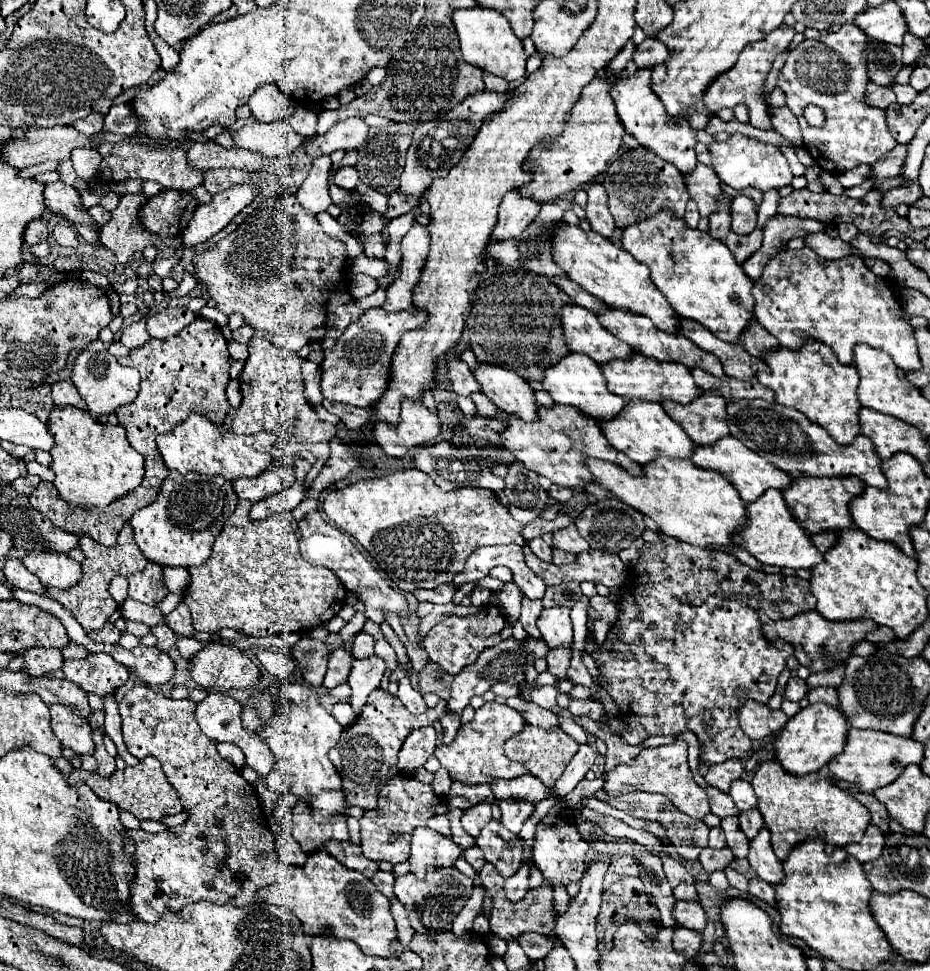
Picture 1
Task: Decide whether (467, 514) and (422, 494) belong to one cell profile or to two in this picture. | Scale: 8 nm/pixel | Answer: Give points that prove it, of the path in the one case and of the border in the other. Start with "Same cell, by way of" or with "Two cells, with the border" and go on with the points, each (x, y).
Same cell, by way of (446, 519)

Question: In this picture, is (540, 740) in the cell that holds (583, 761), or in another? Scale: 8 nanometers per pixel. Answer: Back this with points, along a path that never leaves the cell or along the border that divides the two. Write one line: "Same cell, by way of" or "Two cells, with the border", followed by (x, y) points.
Two cells, with the border (554, 794), (556, 780), (561, 777), (571, 759), (575, 757), (580, 744)

